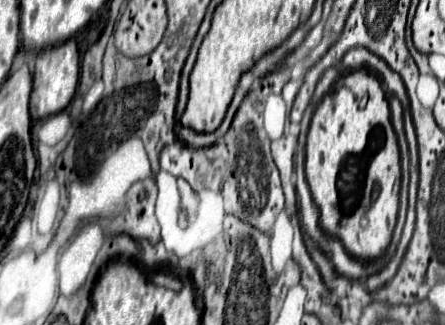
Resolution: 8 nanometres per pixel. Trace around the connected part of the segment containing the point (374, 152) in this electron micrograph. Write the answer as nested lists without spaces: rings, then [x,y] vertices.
[[[365,69],[349,71],[339,81],[343,89],[333,89],[331,97],[335,101],[337,121],[327,121],[325,137],[307,137],[305,143],[305,177],[313,193],[313,201],[319,207],[321,227],[341,239],[345,251],[357,259],[375,259],[385,253],[399,209],[399,185],[401,185],[401,167],[399,167],[399,147],[397,137],[389,119],[389,103],[381,89],[381,83],[375,75]]]

